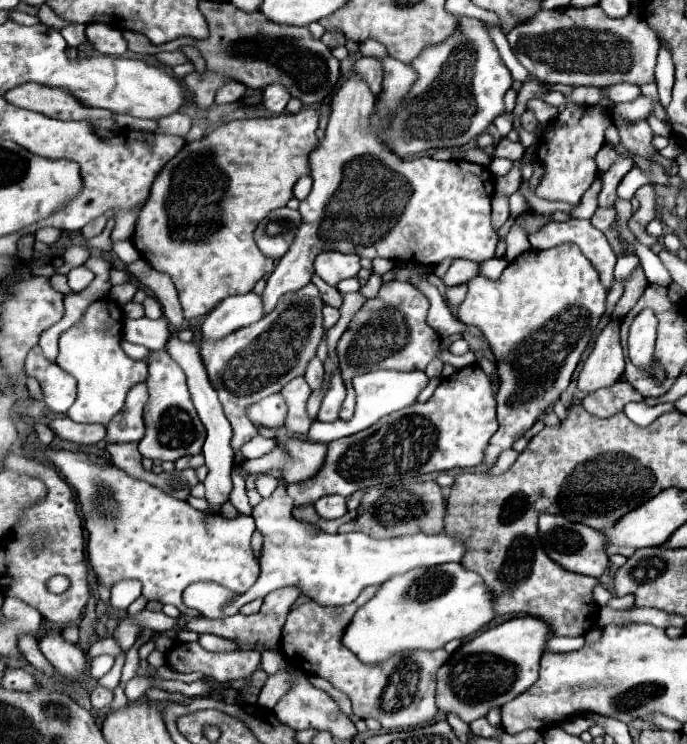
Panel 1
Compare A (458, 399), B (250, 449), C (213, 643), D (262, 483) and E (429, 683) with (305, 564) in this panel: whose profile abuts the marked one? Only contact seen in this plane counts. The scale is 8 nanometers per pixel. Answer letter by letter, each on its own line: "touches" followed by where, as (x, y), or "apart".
A: touches (290, 496)
B: apart
C: apart
D: touches (272, 493)
E: touches (346, 603)

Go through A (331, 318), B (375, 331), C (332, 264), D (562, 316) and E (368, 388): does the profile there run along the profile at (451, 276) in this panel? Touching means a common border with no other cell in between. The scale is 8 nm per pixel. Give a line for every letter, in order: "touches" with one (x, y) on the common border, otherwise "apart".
A: apart
B: apart
C: apart
D: touches (472, 277)
E: apart

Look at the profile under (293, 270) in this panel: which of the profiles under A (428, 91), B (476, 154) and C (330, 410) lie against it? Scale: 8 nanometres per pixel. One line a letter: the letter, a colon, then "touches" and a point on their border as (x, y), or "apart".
A: touches (400, 155)
B: touches (475, 163)
C: apart

